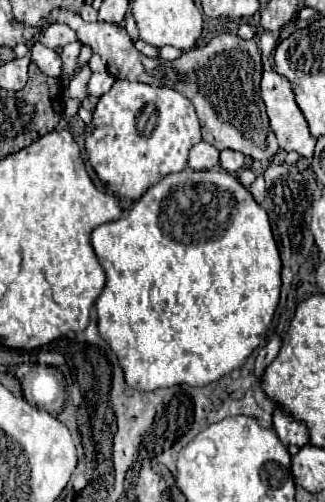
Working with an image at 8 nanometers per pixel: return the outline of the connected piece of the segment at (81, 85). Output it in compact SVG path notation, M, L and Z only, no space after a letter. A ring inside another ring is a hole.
M84 65L82 71L68 83L64 95L82 103L88 97L88 79L90 79L90 69L88 69L88 65Z

